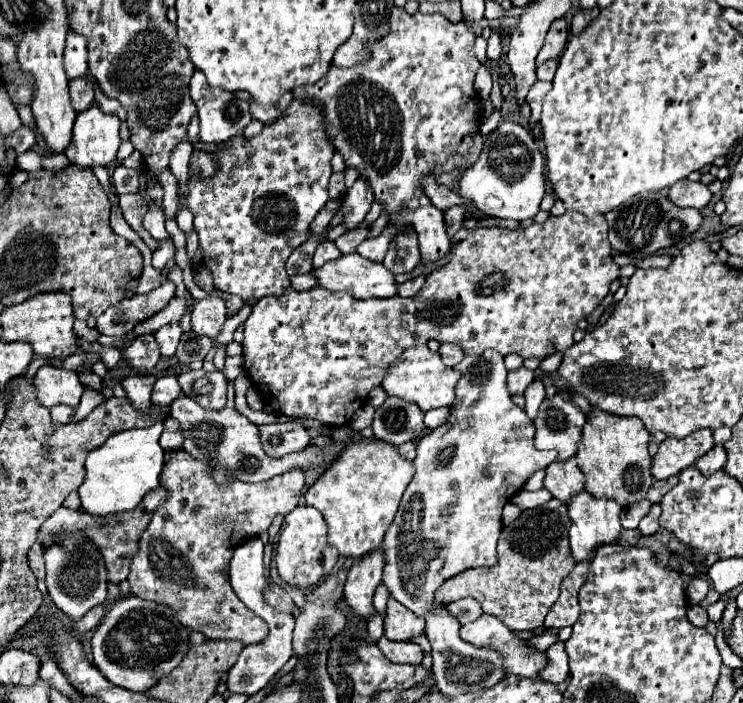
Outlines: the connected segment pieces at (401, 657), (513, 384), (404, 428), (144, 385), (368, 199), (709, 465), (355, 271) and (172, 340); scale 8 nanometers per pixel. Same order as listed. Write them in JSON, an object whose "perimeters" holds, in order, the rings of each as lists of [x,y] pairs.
{"perimeters":[[[[381,637],[379,639],[379,649],[383,651],[383,655],[393,661],[393,663],[421,663],[423,659],[423,649],[421,645],[415,645],[415,643],[395,643],[395,641],[389,641],[387,637]]],[[[519,367],[519,369],[515,369],[515,371],[509,373],[507,387],[509,387],[511,393],[523,393],[527,389],[527,385],[533,383],[533,379],[535,379],[535,373],[531,369]]],[[[387,397],[387,401],[375,411],[371,427],[377,439],[403,445],[419,439],[425,433],[423,411],[419,411],[415,403],[403,403],[403,399]]],[[[131,375],[131,377],[125,377],[121,385],[127,391],[127,397],[131,399],[131,403],[141,411],[145,411],[151,405],[151,391],[155,381],[157,379],[153,375]]],[[[357,179],[355,185],[351,189],[347,189],[347,193],[343,195],[343,203],[339,207],[339,211],[343,213],[343,225],[345,229],[355,229],[365,215],[369,213],[373,203],[373,193],[371,187],[367,187],[367,181],[363,183],[363,179]]],[[[715,445],[709,453],[705,453],[705,455],[695,463],[695,467],[697,467],[703,475],[711,475],[711,473],[723,469],[725,463],[727,463],[727,451],[725,451],[725,447],[723,447],[723,445]]],[[[359,253],[341,255],[339,259],[325,263],[319,269],[313,269],[311,275],[325,289],[351,289],[355,299],[397,295],[397,283],[393,281],[393,273],[387,271],[381,263],[369,261]]],[[[177,321],[169,323],[169,325],[163,325],[155,333],[155,339],[159,341],[163,357],[173,357],[175,355],[175,349],[177,349],[177,343],[179,343],[181,335],[183,335],[183,329],[181,329],[181,325]]]]}

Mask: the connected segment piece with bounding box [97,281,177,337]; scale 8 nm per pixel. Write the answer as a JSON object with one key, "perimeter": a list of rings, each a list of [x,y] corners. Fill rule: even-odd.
{"perimeter":[[[165,281],[148,294],[135,294],[113,307],[109,307],[97,319],[97,331],[101,335],[123,337],[133,328],[163,309],[175,296],[177,287]]]}

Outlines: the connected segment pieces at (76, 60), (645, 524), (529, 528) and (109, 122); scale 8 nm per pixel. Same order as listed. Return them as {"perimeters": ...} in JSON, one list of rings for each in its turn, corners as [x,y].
{"perimeters":[[[[69,35],[65,47],[65,73],[69,79],[87,73],[87,39],[81,35]]],[[[653,503],[651,505],[651,511],[639,523],[639,529],[641,529],[643,535],[653,535],[659,529],[659,523],[657,523],[659,515],[661,515],[661,505],[659,503]]],[[[557,499],[523,511],[501,531],[497,543],[497,565],[489,569],[467,569],[447,579],[439,591],[435,591],[435,599],[449,605],[453,601],[473,597],[481,603],[483,613],[495,615],[509,629],[533,631],[535,627],[541,627],[545,615],[559,597],[563,577],[567,577],[575,567],[569,547],[569,527],[571,519],[567,515],[567,505]]],[[[93,103],[87,111],[77,115],[73,137],[69,147],[65,149],[65,155],[77,167],[105,167],[113,163],[121,145],[119,127],[121,121],[117,115],[103,113],[97,103]]]]}

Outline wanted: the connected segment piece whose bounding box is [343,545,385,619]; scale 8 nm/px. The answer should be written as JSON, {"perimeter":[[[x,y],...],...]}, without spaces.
{"perimeter":[[[379,545],[375,549],[375,555],[359,559],[359,563],[353,563],[349,571],[343,597],[347,599],[349,609],[363,619],[369,619],[373,615],[373,593],[381,581],[383,567],[383,545]]]}

